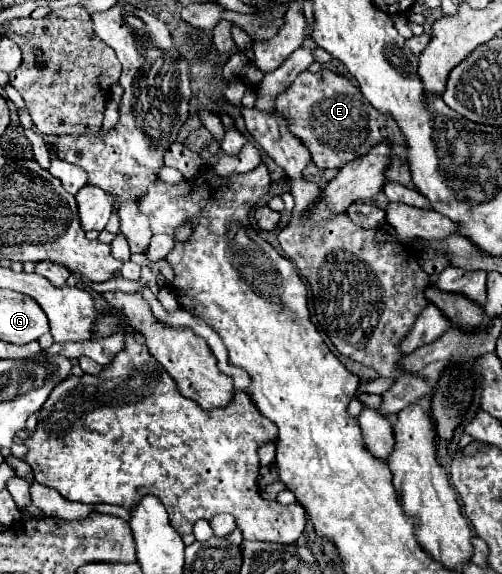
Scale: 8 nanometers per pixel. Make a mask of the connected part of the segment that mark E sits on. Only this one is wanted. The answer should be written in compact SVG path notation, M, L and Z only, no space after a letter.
M320 69L318 73L302 71L296 81L276 97L274 113L282 115L288 123L288 129L302 139L302 143L312 153L316 167L324 169L342 169L354 157L366 155L368 149L382 141L390 139L394 143L394 159L386 171L390 181L400 181L402 185L416 189L410 177L408 165L408 147L404 145L404 135L396 119L388 113L380 113L372 103L364 99L360 89L352 85L344 75L336 75L330 69Z

